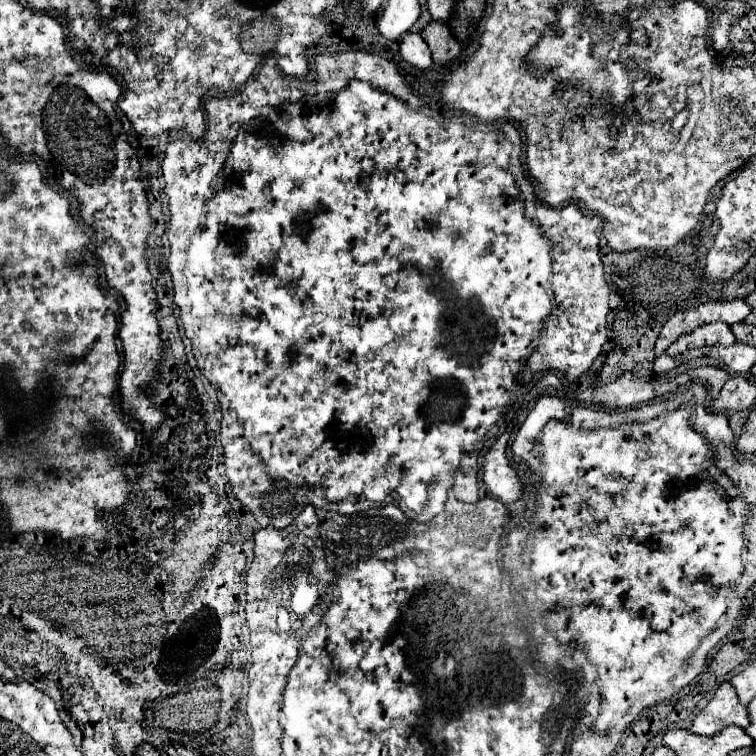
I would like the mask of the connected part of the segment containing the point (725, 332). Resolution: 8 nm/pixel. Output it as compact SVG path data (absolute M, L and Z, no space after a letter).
M712 322L712 324L704 324L700 328L696 328L690 334L680 336L674 344L668 346L668 354L676 356L688 348L698 348L698 346L710 346L710 344L722 344L722 346L730 346L734 344L736 338L732 336L732 330L728 324L722 322Z

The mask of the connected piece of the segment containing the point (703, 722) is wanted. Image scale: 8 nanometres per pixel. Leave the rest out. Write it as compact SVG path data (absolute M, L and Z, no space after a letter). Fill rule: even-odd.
M724 682L716 690L712 700L706 704L706 708L694 718L690 732L700 736L714 736L716 732L722 732L728 726L746 728L748 724L750 720L746 706L740 704L732 684Z

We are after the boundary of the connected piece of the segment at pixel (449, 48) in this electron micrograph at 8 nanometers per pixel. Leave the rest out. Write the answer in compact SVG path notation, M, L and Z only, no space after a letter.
M430 22L422 30L422 38L430 46L432 60L438 66L454 60L460 54L460 50L462 50L460 42L452 36L452 32L450 32L446 22Z

